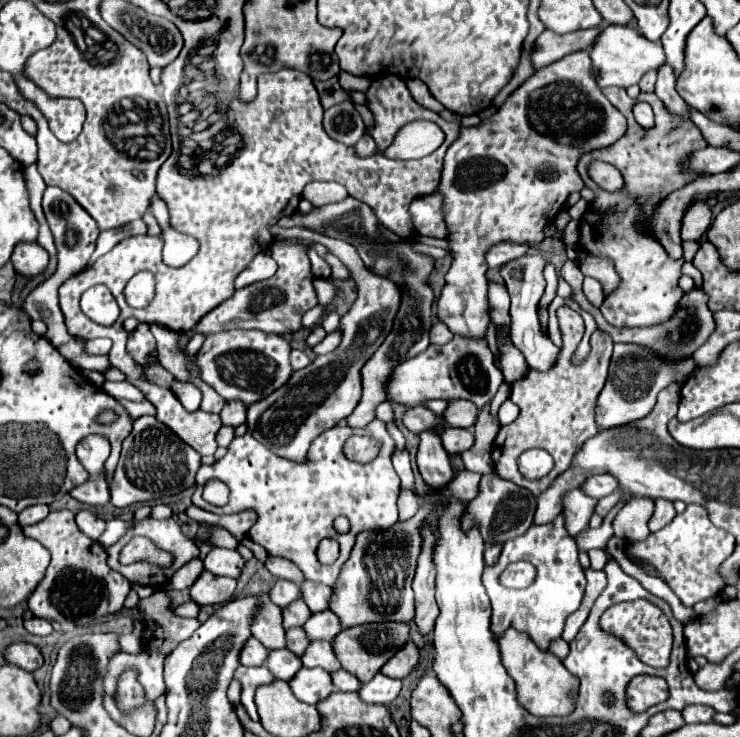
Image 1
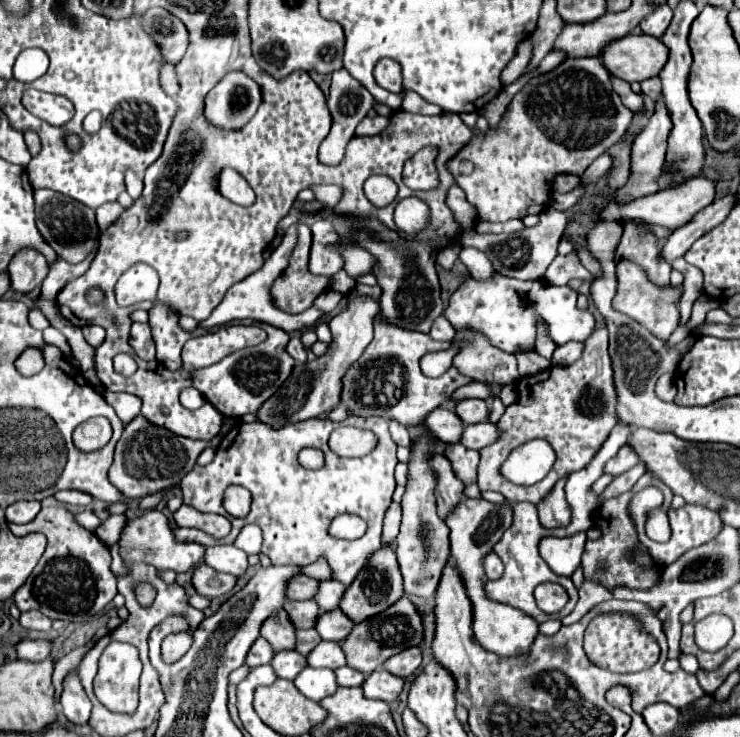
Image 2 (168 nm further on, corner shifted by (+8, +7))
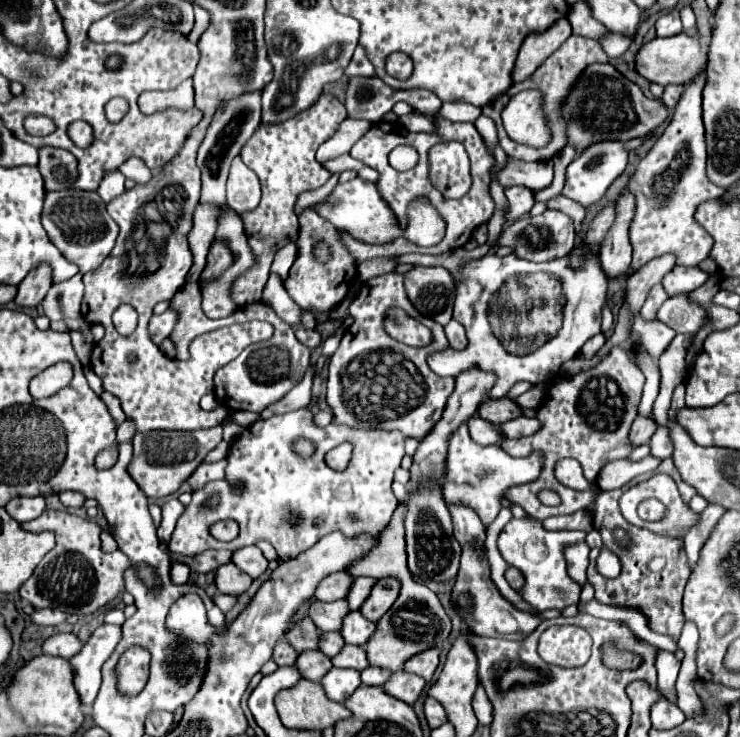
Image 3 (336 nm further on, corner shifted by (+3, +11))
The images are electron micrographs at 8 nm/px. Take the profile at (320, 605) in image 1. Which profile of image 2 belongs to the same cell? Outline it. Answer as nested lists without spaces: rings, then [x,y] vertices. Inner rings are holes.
[[[324,579],[324,581],[318,581],[318,591],[314,595],[314,601],[316,605],[322,609],[322,611],[328,611],[328,609],[336,609],[338,603],[340,603],[340,597],[344,593],[346,585],[338,583],[338,581],[332,581],[332,579]]]

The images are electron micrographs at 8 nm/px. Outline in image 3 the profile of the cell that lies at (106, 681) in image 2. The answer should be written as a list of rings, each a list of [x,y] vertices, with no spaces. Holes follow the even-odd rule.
[[[129,649],[117,665],[117,677],[121,677],[121,693],[139,693],[149,675],[149,653],[145,649]]]

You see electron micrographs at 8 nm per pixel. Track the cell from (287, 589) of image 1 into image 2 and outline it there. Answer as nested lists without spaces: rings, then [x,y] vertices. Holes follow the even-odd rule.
[[[292,575],[286,585],[286,597],[288,599],[312,599],[312,593],[316,593],[316,579],[310,579],[306,575]]]

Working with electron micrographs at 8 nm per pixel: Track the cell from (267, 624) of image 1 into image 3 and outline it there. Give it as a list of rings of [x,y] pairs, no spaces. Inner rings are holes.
[[[309,617],[301,619],[297,625],[293,625],[289,631],[287,631],[287,641],[301,653],[301,651],[307,651],[307,649],[317,649],[319,647],[319,637],[321,633],[317,631],[317,627],[313,625],[313,621]]]

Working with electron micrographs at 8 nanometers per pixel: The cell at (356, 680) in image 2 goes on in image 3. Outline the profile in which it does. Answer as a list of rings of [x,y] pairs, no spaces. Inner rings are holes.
[[[369,667],[361,671],[361,681],[365,685],[385,685],[385,681],[391,677],[391,671],[381,669],[381,667]]]

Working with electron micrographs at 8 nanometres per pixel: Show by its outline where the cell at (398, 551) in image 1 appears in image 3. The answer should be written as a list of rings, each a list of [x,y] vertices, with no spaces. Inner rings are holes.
[[[397,579],[377,581],[377,585],[373,587],[373,593],[367,597],[365,605],[361,607],[363,617],[377,623],[387,613],[387,609],[395,603],[397,595],[399,595],[399,581]]]

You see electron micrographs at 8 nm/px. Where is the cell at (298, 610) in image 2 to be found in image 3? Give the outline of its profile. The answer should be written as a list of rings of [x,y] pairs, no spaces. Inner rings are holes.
[[[345,599],[341,601],[333,601],[333,603],[323,603],[323,601],[315,601],[309,607],[309,617],[315,621],[315,625],[321,631],[339,631],[343,625],[343,619],[349,613],[349,603]]]

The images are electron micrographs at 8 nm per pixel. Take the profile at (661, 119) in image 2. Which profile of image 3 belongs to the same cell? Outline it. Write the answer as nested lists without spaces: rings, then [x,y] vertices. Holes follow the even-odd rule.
[[[623,189],[615,225],[613,229],[609,229],[609,235],[605,237],[605,245],[601,247],[601,265],[609,279],[621,279],[631,273],[631,249],[629,249],[629,221],[631,219],[633,219],[633,195],[629,193],[629,189]]]

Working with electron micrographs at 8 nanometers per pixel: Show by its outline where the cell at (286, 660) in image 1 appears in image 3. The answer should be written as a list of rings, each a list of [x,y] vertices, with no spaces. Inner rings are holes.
[[[305,651],[297,657],[297,669],[301,671],[303,679],[309,681],[321,681],[331,667],[331,659],[325,657],[321,651]]]

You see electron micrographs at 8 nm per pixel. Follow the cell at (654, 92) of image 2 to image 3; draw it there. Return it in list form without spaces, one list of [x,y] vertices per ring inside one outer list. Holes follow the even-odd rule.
[[[667,85],[665,87],[665,93],[663,93],[663,97],[661,97],[661,101],[669,107],[669,109],[675,109],[675,105],[679,103],[679,99],[681,99],[681,95],[683,95],[683,85]]]

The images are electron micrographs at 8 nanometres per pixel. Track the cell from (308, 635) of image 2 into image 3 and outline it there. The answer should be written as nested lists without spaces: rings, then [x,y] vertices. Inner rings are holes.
[[[331,631],[331,633],[323,633],[321,635],[321,645],[319,645],[319,651],[323,651],[327,657],[335,657],[341,649],[343,649],[345,641],[341,637],[339,631]]]

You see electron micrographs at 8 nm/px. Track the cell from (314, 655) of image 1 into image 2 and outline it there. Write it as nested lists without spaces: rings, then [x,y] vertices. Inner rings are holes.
[[[320,641],[308,655],[306,661],[310,667],[328,667],[328,669],[338,669],[346,665],[344,653],[338,643],[332,641]]]

